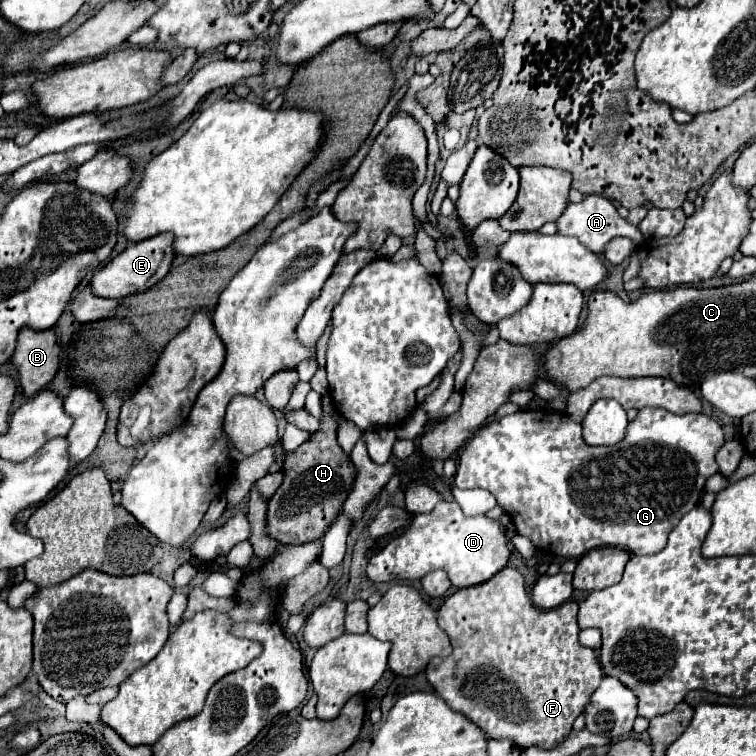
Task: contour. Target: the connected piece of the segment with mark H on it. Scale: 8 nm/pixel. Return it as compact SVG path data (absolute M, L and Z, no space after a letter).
M328 395L322 397L322 405L322 429L296 451L286 453L284 481L268 501L268 531L284 545L304 545L322 539L332 521L342 513L342 505L354 487L356 467L336 441L338 423L332 419L332 401Z

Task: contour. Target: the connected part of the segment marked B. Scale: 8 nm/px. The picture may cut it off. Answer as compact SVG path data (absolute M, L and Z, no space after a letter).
M22 327L10 363L18 369L24 397L48 387L58 371L58 343L54 331L32 331Z

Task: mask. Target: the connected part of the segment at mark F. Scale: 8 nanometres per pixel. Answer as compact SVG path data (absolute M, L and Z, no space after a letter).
M504 567L484 585L460 589L444 601L438 611L438 625L448 633L452 653L444 659L432 659L426 667L426 677L454 711L476 723L490 739L508 739L520 749L554 749L570 735L572 723L584 711L604 675L596 653L578 643L576 613L578 603L574 601L554 609L536 607L526 591L522 573L514 567Z

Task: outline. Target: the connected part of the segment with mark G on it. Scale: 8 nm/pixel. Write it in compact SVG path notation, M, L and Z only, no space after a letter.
M520 409L514 415L506 415L506 417L498 419L498 421L492 421L492 423L480 427L474 433L474 437L470 439L470 445L466 443L462 453L460 453L460 457L458 457L458 469L456 469L454 483L460 489L486 489L486 491L490 491L498 499L498 505L502 505L504 511L512 515L518 533L528 537L534 543L536 549L548 549L548 551L554 551L556 555L570 557L570 559L580 559L586 551L596 549L596 547L604 547L604 545L616 545L616 547L622 547L622 549L626 549L626 551L630 551L634 555L652 555L652 553L658 553L666 545L666 539L668 539L670 531L676 527L676 523L692 507L696 507L700 503L706 479L718 471L714 455L716 455L716 451L722 445L724 445L722 427L714 419L710 419L710 417L702 415L702 413L696 413L696 415L674 415L674 413L668 413L668 411L662 411L662 409L642 409L642 411L638 411L638 417L634 421L630 421L626 437L618 445L592 447L592 445L586 445L584 439L582 439L582 425L572 421L564 413L556 413L556 411L522 411Z

